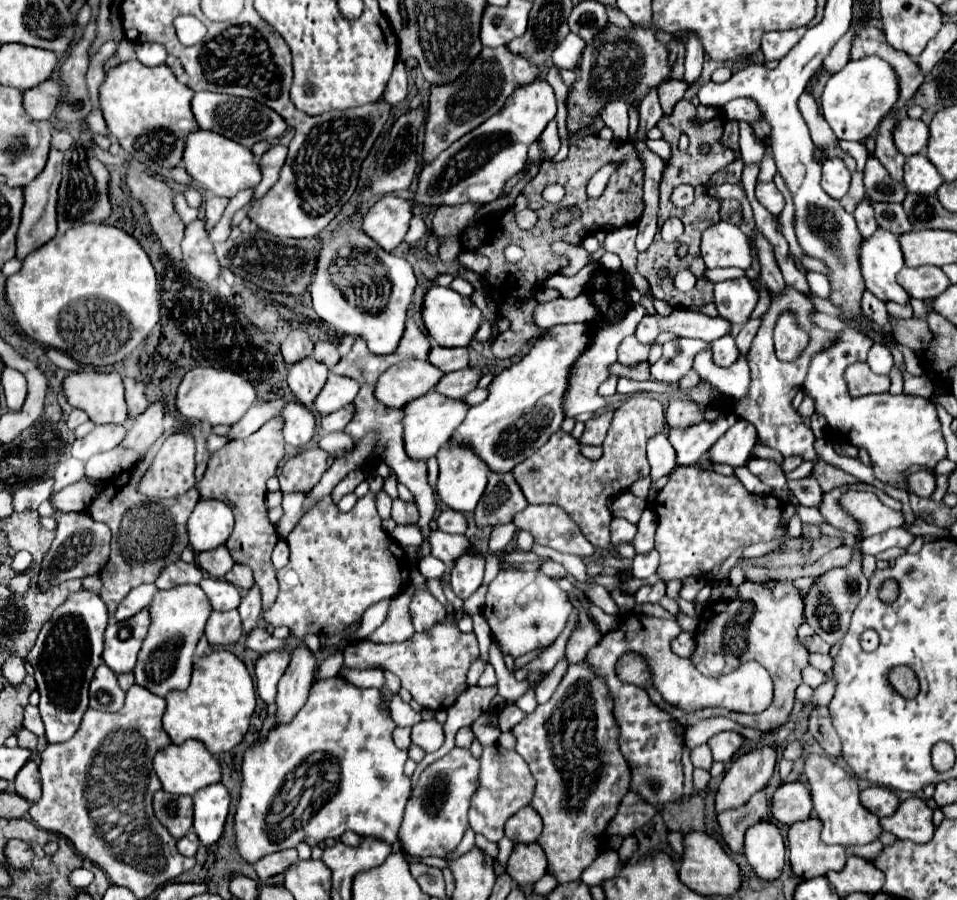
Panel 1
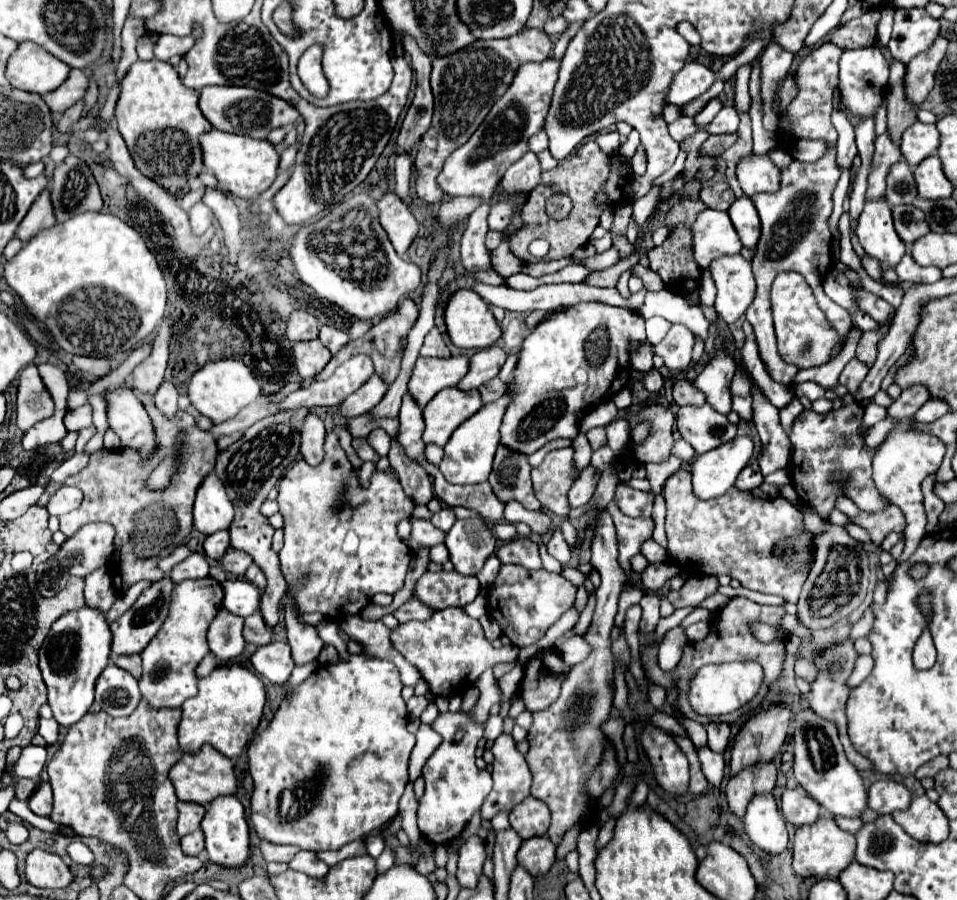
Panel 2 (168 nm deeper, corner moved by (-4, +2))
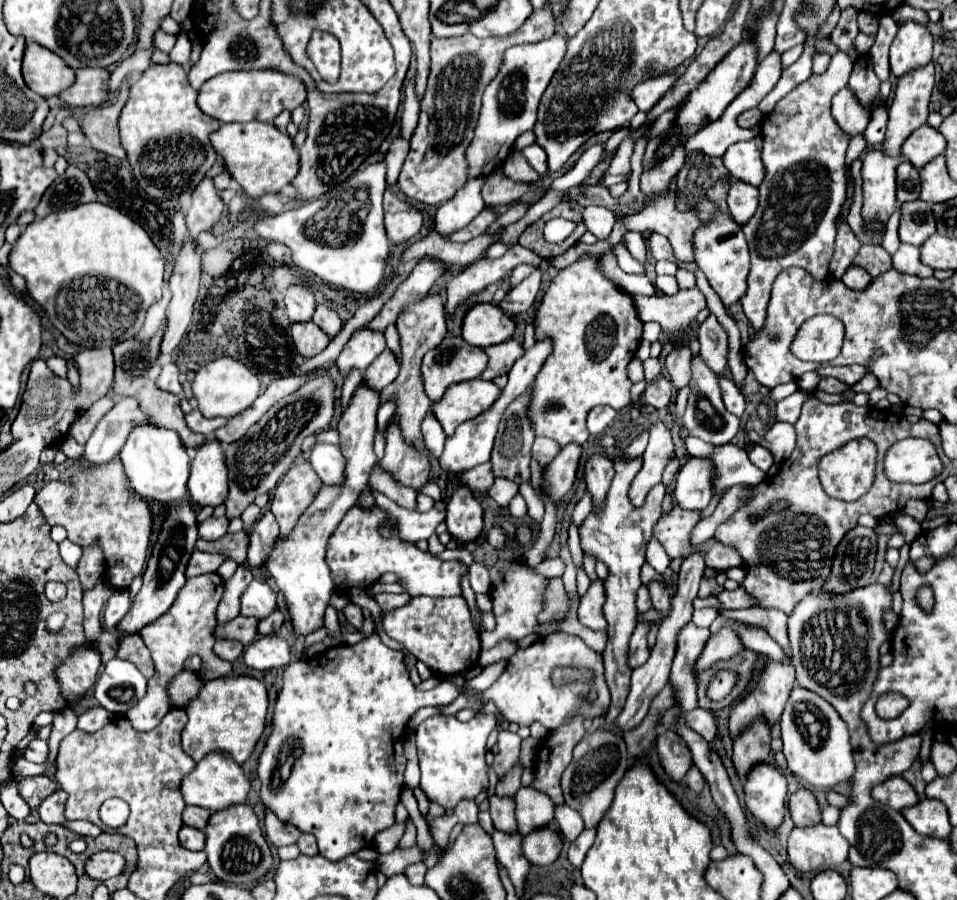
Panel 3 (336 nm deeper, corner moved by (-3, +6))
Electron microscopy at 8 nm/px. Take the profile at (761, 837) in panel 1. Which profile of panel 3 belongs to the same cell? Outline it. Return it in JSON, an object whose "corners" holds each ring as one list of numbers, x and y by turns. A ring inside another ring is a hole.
{"corners":[[760,764,750,770,744,782,746,808,768,830,778,830,784,820,786,778,770,764]]}

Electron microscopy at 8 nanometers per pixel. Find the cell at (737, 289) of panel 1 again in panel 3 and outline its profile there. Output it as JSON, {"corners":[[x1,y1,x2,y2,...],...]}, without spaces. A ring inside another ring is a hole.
{"corners":[[700,198,696,202,696,208,700,210,700,220,710,218,708,224,702,226,700,230,696,230,696,234,694,234,694,238,696,238,696,266,706,274,710,286,720,296,722,304,726,308,730,308,736,302,740,302,740,298,748,290,748,270,750,270,748,244,744,242,742,228,736,226,736,222,732,222,732,218,722,214,714,202,710,202,708,198]]}

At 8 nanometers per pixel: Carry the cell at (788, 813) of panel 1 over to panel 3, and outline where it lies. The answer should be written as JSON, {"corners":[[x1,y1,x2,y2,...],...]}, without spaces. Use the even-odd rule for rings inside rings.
{"corners":[[800,788,788,798,788,808,796,826,814,826,820,822,818,802,808,788]]}

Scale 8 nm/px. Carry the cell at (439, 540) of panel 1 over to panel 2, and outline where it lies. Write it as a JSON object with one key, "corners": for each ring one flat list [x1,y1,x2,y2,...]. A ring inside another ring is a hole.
{"corners":[[409,516,409,522,411,522,411,544,409,546,413,550,419,550,423,546,435,546,445,540,445,534,437,530,429,520]]}

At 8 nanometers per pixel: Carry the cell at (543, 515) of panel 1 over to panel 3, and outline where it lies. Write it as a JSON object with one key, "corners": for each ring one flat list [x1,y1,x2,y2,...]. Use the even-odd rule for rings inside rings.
{"corners":[[496,478,494,486,490,488,488,494,496,500,496,504,500,508,506,508,510,504,510,500,518,494,518,486,516,486,516,482,508,482,504,478]]}

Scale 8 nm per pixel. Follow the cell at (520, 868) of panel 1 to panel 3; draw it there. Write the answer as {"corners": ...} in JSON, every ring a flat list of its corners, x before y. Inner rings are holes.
{"corners":[[550,828,534,830,532,834,524,836,522,842,524,856,536,864,536,866,548,866,552,864,562,850,562,836,558,832,552,832]]}

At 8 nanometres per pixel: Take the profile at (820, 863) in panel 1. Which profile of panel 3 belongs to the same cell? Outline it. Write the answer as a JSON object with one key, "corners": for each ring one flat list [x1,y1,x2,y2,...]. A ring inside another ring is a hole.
{"corners":[[816,824,812,828,794,828,788,840,788,858,800,872,822,872,828,868,836,868,848,860,848,840,840,834,838,826]]}

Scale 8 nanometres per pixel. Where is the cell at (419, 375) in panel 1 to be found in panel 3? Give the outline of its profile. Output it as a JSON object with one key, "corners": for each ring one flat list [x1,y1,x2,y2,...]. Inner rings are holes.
{"corners":[[444,338,442,346,430,350,422,360,420,372,426,396,438,402,450,384,478,378,486,366,486,358,482,348,470,346,462,338]]}

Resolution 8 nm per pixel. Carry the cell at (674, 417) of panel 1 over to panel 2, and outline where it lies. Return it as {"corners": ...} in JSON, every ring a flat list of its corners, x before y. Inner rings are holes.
{"corners":[[677,380,673,386,673,400,677,406,701,406,705,402,705,394,701,394,691,380]]}

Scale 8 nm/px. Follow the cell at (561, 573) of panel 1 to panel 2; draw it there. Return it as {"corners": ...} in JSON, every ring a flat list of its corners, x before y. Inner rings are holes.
{"corners":[[517,536,515,540,503,542,497,548,497,558,501,564,519,564,529,570,539,570,541,568,541,558,539,558,539,548,535,542,529,538]]}

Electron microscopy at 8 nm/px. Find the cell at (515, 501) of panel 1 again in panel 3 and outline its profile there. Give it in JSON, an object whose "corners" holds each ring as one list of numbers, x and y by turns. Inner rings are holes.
{"corners":[[528,392,516,398,516,402,508,406,508,412,504,412,490,460,494,478,506,478,516,484,530,482,530,448,534,434,532,426,528,426,528,418,524,418,524,406,528,406]]}

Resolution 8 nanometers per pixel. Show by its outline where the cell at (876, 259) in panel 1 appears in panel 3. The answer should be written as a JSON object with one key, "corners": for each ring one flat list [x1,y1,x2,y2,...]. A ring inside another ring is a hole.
{"corners":[[870,150,862,166,862,218,886,226,896,210,896,166,902,158,888,158,882,150]]}

